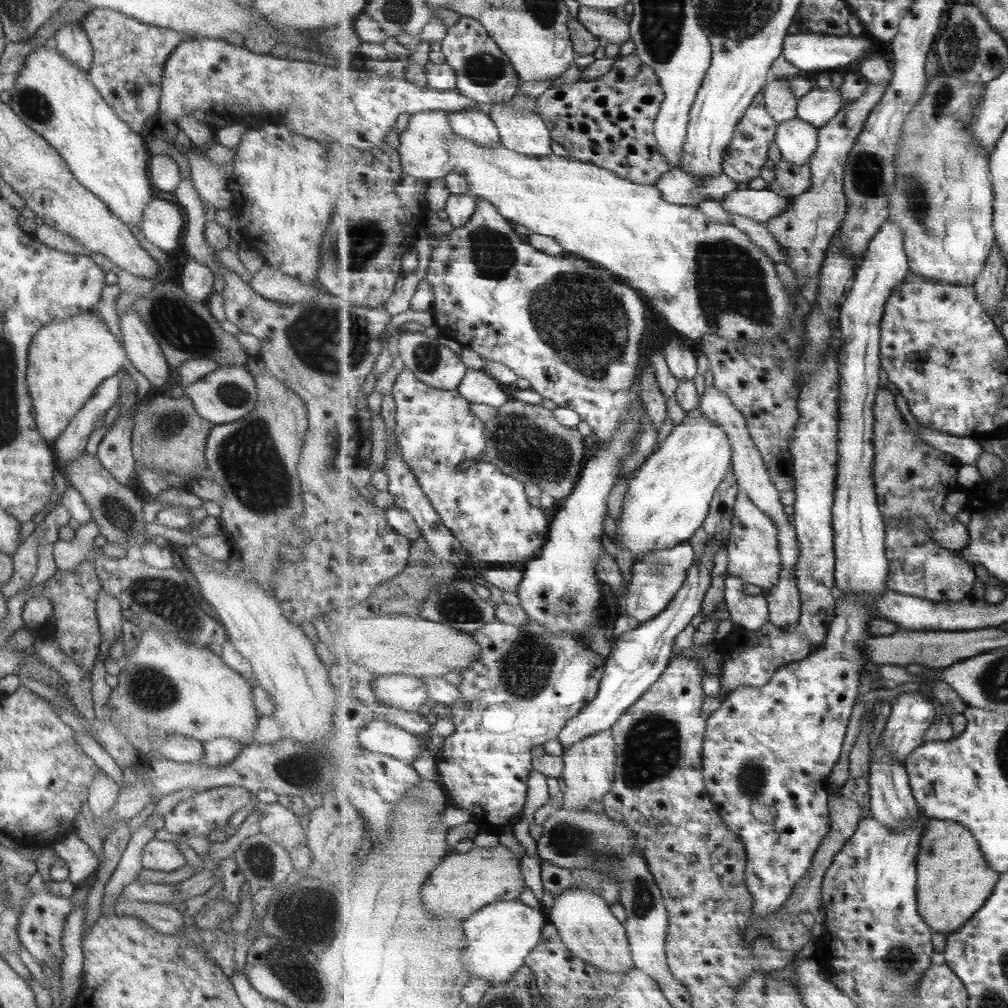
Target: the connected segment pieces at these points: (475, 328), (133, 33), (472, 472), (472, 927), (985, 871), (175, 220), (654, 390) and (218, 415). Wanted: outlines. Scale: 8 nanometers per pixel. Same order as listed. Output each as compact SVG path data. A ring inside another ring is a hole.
M478 198L478 205L473 218L462 227L454 227L446 235L438 238L431 256L431 266L426 270L424 283L433 287L435 300L433 301L433 313L435 315L435 332L446 338L456 341L462 347L468 347L475 351L489 364L493 362L503 363L512 368L519 378L526 378L530 382L530 388L540 393L542 398L552 400L559 407L572 408L580 414L581 420L588 422L594 433L601 441L600 448L608 447L614 434L618 432L622 414L632 403L631 384L635 384L637 372L641 372L641 340L645 334L645 328L649 328L650 313L649 304L641 300L641 296L633 287L622 282L610 270L600 268L587 260L579 258L565 258L565 256L548 256L544 252L531 246L527 239L521 236L515 229L515 225L507 220L489 202Z
M94 7L79 24L84 28L92 49L88 78L115 115L140 134L143 123L158 112L160 72L164 60L179 42L193 39L193 34L150 26L118 11Z
M405 369L397 377L392 395L397 403L396 410L396 437L400 444L400 452L403 455L405 464L409 466L413 475L419 479L419 485L425 490L425 495L432 501L433 508L438 510L438 513L443 520L443 524L452 531L452 534L464 544L465 548L470 553L471 558L477 557L481 560L483 566L497 565L525 565L533 559L535 554L539 554L546 545L550 537L550 527L552 518L540 507L536 508L529 504L527 494L525 494L525 484L518 479L512 478L510 475L504 474L495 464L486 463L485 455L487 450L487 427L486 422L480 419L472 409L472 402L469 402L458 390L443 390L424 383L422 379L416 378L410 370Z
M519 898L484 906L464 921L467 949L465 964L472 978L481 977L489 986L503 986L526 965L526 958L542 942L544 928L549 923L545 910L537 910Z
M929 820L918 854L918 909L934 933L949 937L959 932L986 905L1000 876L991 870L978 839L963 823Z
M151 198L142 214L139 230L145 240L162 251L175 252L183 235L183 214L179 205L161 198Z
M643 371L643 377L636 388L646 404L646 414L654 422L654 426L661 428L667 420L667 399L659 386L655 372Z
M217 366L214 371L198 378L183 387L182 396L186 396L193 405L195 412L213 425L233 422L245 416L256 406L258 392L254 378L243 366Z

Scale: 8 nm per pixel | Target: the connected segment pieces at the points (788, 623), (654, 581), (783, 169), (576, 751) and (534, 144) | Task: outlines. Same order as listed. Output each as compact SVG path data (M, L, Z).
M782 567L781 582L769 592L764 592L769 601L770 620L780 627L794 627L802 613L802 601L795 573Z
M689 541L670 549L653 551L644 557L637 558L631 565L631 578L626 586L627 593L623 598L624 614L644 623L667 610L679 590L685 586L689 569L695 564L695 549Z
M781 156L779 162L773 166L776 177L767 184L767 188L787 197L798 197L805 194L812 185L812 165L805 163L798 165Z
M612 730L594 734L585 741L577 742L564 752L564 805L565 810L585 811L593 802L602 802L606 794L611 792L616 781L616 741Z
M519 88L511 100L494 104L488 114L493 123L499 128L502 144L507 148L521 154L526 154L527 156L546 157L551 154L553 138L550 128L547 127L543 118L538 116L538 112L536 111L537 105L537 99Z

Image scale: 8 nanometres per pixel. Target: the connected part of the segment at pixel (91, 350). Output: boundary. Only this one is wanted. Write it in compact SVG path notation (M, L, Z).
M90 311L42 326L29 343L25 373L33 418L41 438L53 442L72 416L91 398L99 383L115 375L121 366L135 381L136 396L143 399L151 388L148 380L129 362L119 339Z

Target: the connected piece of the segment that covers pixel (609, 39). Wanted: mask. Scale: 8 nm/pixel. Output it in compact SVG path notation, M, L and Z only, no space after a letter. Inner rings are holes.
M580 6L577 20L592 32L606 47L609 44L621 46L631 40L631 17L628 20L617 18L614 13L595 9L589 6Z

